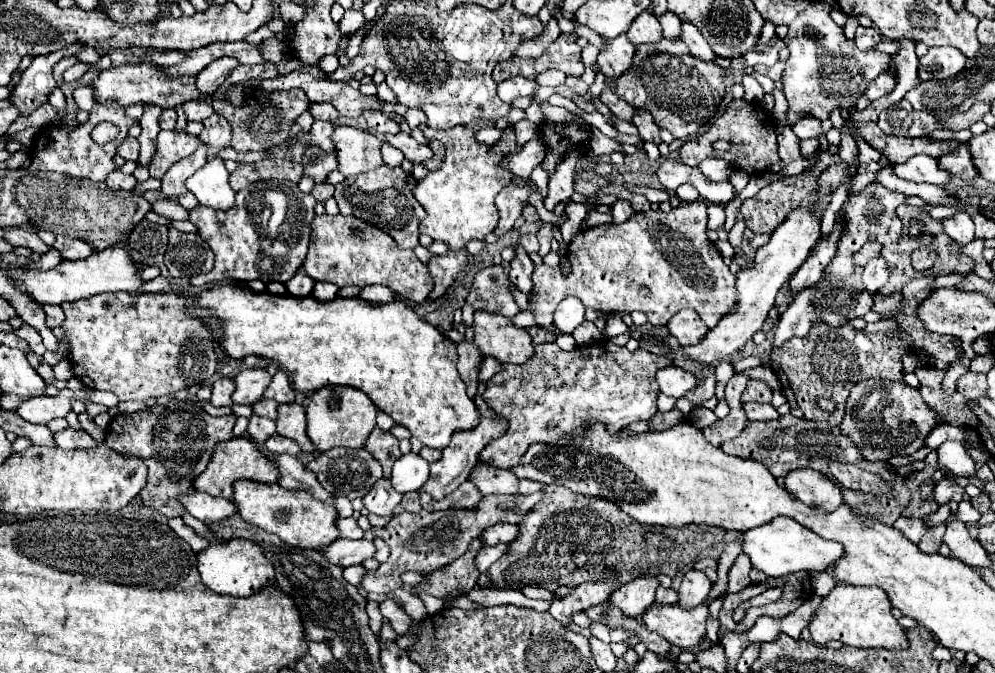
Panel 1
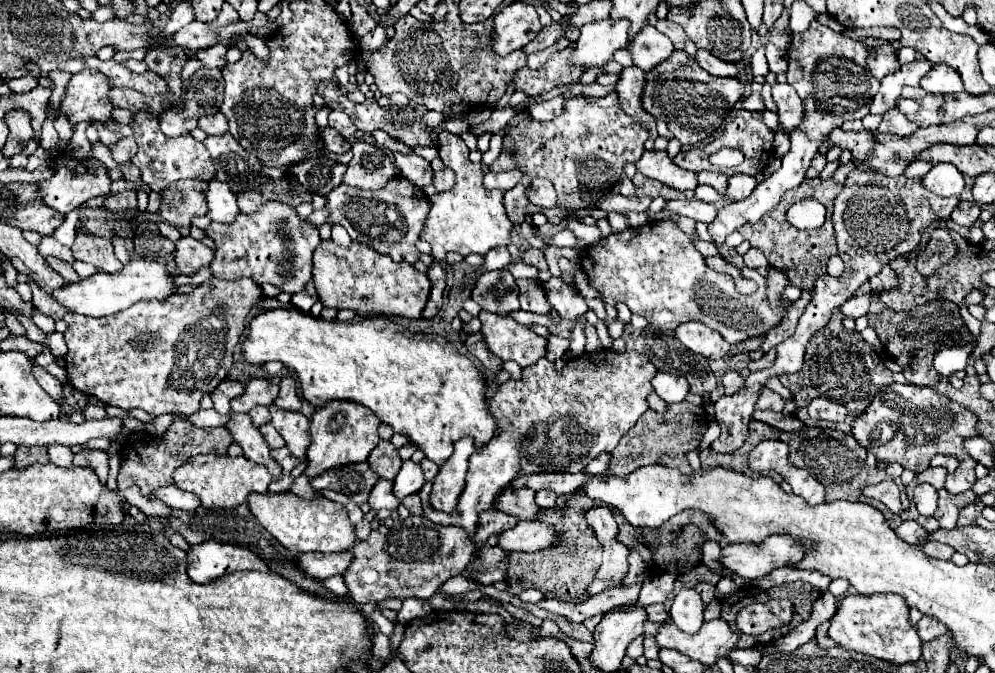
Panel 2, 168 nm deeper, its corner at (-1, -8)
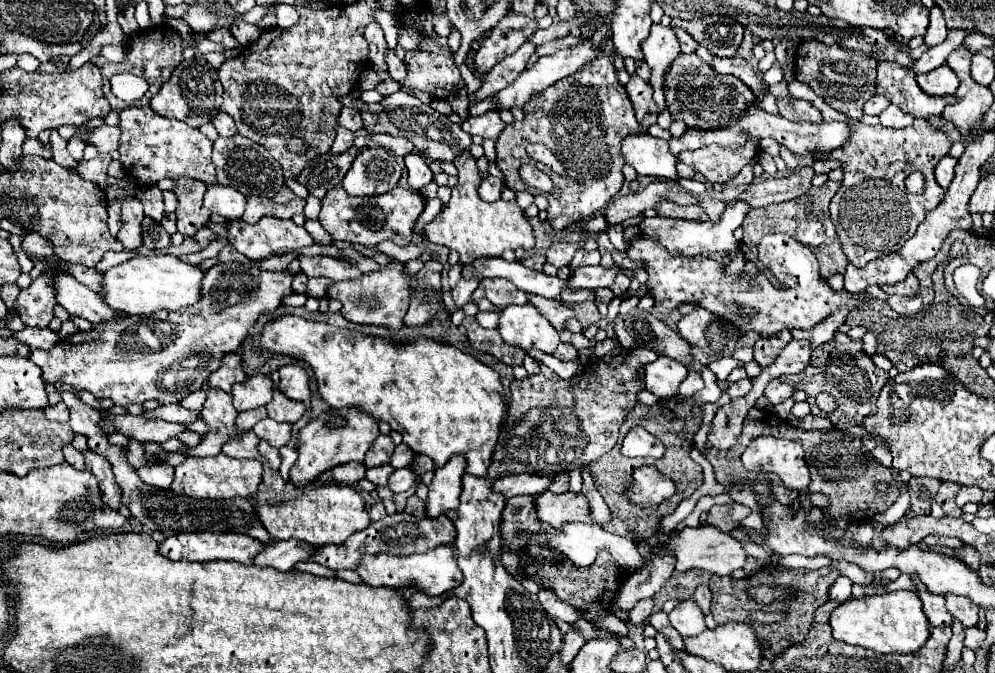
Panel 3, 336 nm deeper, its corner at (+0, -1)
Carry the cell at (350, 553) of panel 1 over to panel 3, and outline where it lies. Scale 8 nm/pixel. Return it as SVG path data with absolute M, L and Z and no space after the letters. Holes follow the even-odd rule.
M287 539L287 541L273 541L273 545L265 545L263 551L257 555L255 565L273 567L277 571L291 571L301 561L313 561L317 545L309 545L305 541Z

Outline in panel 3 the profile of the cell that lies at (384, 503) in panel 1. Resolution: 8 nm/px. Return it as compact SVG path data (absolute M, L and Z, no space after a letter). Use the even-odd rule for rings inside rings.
M381 465L381 467L371 467L367 469L365 477L375 485L375 487L387 487L387 479L393 473L391 465Z

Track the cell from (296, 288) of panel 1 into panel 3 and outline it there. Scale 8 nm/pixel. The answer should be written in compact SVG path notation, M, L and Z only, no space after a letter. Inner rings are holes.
M309 277L309 281L307 281L307 293L305 293L305 295L319 299L319 297L325 295L325 289L327 289L331 283L333 283L333 281L327 279L327 277Z

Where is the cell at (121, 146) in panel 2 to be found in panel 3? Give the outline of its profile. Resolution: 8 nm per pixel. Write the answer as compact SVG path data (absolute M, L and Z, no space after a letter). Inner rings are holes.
M101 125L89 135L87 143L95 145L99 149L99 153L113 153L119 149L119 139L121 139L119 125L115 125L115 127Z

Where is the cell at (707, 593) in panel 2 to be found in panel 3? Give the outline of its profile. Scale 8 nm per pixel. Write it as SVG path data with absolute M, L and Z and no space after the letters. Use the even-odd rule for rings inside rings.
M701 583L695 593L693 593L693 599L697 601L697 605L701 607L701 611L707 615L709 613L709 605L711 605L711 589L707 583Z

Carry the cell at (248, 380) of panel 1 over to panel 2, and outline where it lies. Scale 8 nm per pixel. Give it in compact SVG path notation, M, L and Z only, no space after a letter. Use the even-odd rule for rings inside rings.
M254 378L246 384L244 394L236 396L230 404L234 412L250 412L254 406L270 406L278 396L278 386L266 378Z

